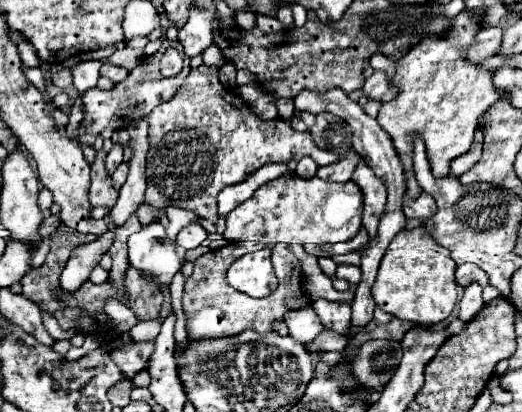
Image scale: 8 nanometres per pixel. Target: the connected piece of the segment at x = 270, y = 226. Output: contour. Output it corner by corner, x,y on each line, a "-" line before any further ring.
296,173
268,181
226,215
224,239
230,243
254,241
272,249
272,245
328,245
352,239
362,227
362,191
354,181
332,183
318,175
302,179

